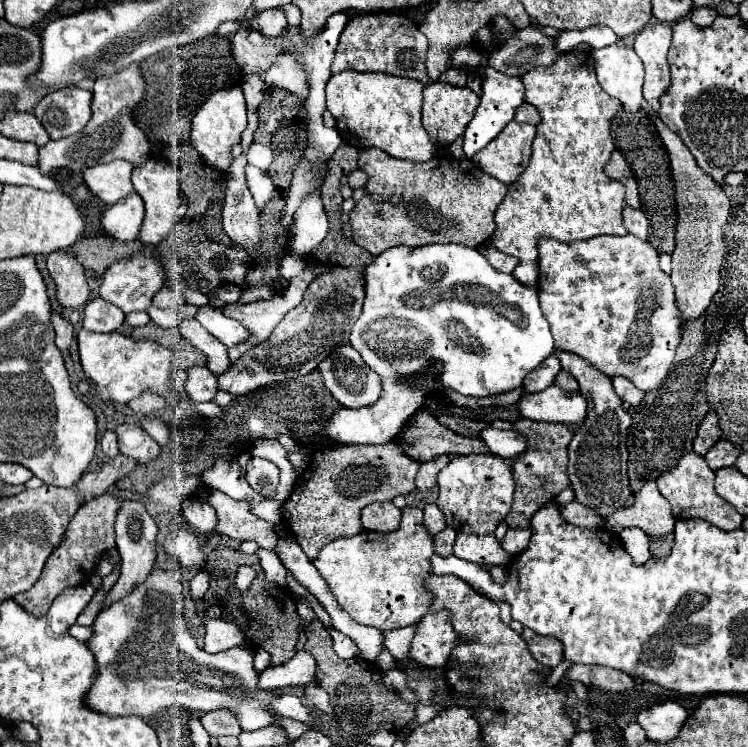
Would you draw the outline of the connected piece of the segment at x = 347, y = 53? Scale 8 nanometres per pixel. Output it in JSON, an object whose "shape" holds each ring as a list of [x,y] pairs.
{"shape":[[[361,13],[351,17],[345,31],[341,33],[331,73],[339,73],[345,69],[353,69],[359,73],[379,71],[379,73],[409,77],[427,85],[431,81],[425,67],[427,49],[429,49],[427,39],[421,35],[417,25],[407,17],[395,13]]]}

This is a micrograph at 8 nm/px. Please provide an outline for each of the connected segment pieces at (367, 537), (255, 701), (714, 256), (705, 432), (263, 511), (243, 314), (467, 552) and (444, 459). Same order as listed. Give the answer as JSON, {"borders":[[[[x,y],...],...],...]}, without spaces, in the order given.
{"borders":[[[[405,507],[395,531],[361,531],[353,537],[339,537],[321,549],[313,563],[339,607],[357,623],[377,627],[379,631],[393,631],[415,625],[429,613],[433,593],[425,587],[425,581],[431,577],[433,553],[433,537],[423,525],[423,511],[419,507]]],[[[151,571],[147,583],[139,585],[127,599],[113,603],[111,607],[103,609],[93,623],[93,637],[87,641],[91,647],[97,663],[99,675],[89,691],[87,705],[91,709],[103,711],[107,715],[137,715],[137,717],[151,717],[165,707],[185,707],[189,711],[215,711],[215,709],[229,709],[235,713],[243,731],[255,731],[261,727],[273,725],[279,715],[275,715],[267,705],[277,697],[273,691],[257,691],[259,673],[253,665],[253,651],[245,647],[233,647],[223,653],[207,653],[203,651],[191,633],[185,627],[183,617],[183,585],[175,577],[173,571]]],[[[653,117],[653,123],[669,151],[671,159],[671,175],[675,181],[675,203],[677,203],[677,233],[675,233],[675,251],[673,251],[673,263],[671,263],[671,281],[675,285],[675,297],[677,305],[683,311],[683,323],[689,319],[701,317],[703,311],[709,307],[713,295],[719,289],[721,279],[721,265],[725,259],[725,223],[729,219],[731,203],[723,189],[715,185],[715,181],[705,175],[689,149],[683,145],[683,141],[667,129],[657,117]]],[[[709,411],[699,425],[697,437],[693,441],[693,451],[699,455],[705,455],[719,439],[721,439],[721,429],[717,425],[717,415],[715,411]]],[[[245,499],[245,503],[251,507],[251,513],[271,525],[281,523],[283,519],[283,503],[281,501],[255,501],[255,499]]],[[[305,269],[289,281],[285,295],[275,295],[273,299],[255,301],[255,303],[247,303],[247,305],[243,305],[243,303],[223,305],[221,311],[223,311],[223,315],[233,317],[239,323],[243,323],[245,327],[249,327],[255,333],[253,345],[257,345],[259,341],[263,341],[271,335],[271,331],[279,325],[279,321],[283,319],[283,315],[289,309],[293,309],[297,303],[301,303],[301,297],[303,297],[307,285],[313,281],[313,277],[315,275]]],[[[457,533],[453,553],[459,559],[467,559],[483,565],[503,565],[507,563],[505,551],[499,547],[493,533],[475,535],[475,533]]],[[[439,455],[427,463],[423,463],[419,467],[419,473],[417,473],[417,479],[415,479],[415,485],[419,491],[429,491],[437,485],[437,475],[439,471],[449,463],[449,455]]]]}

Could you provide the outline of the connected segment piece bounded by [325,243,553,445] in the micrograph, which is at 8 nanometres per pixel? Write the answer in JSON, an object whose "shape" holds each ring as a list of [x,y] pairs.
{"shape":[[[449,243],[449,245],[431,245],[431,247],[417,247],[417,249],[411,249],[411,247],[391,247],[391,251],[383,251],[381,255],[377,255],[373,259],[371,265],[367,265],[363,269],[363,277],[365,277],[365,303],[363,303],[363,311],[361,311],[361,317],[357,319],[357,323],[353,325],[353,333],[351,333],[351,345],[361,353],[363,361],[367,361],[367,365],[381,375],[381,381],[383,381],[383,391],[381,391],[381,399],[373,405],[367,405],[363,409],[359,409],[357,413],[335,413],[329,423],[327,423],[327,429],[325,429],[325,435],[329,439],[335,439],[335,441],[341,441],[341,443],[363,443],[363,445],[379,445],[379,443],[387,443],[395,437],[395,433],[401,429],[403,421],[415,413],[421,403],[425,401],[425,395],[423,395],[423,389],[409,389],[405,385],[401,385],[401,377],[405,375],[411,375],[411,373],[419,373],[423,367],[427,367],[427,363],[431,363],[431,359],[439,359],[443,363],[443,375],[441,375],[441,383],[445,387],[451,387],[463,395],[473,395],[473,397],[493,397],[493,395],[499,395],[499,393],[505,393],[505,391],[511,391],[511,389],[517,389],[521,387],[525,375],[529,371],[533,371],[547,355],[553,353],[553,337],[551,337],[551,331],[549,331],[549,323],[547,319],[543,317],[541,309],[539,309],[539,301],[537,301],[537,289],[533,287],[525,287],[521,285],[513,275],[505,275],[505,273],[499,273],[495,271],[489,261],[473,247],[463,247],[463,245],[457,245],[457,243]]]}

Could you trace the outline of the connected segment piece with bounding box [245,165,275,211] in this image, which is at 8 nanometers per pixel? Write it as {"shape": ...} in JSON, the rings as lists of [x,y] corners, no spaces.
{"shape":[[[253,165],[245,167],[245,175],[247,175],[247,183],[249,183],[249,191],[259,207],[259,211],[265,209],[265,205],[271,201],[271,195],[275,191],[275,185],[271,183],[269,175]]]}

